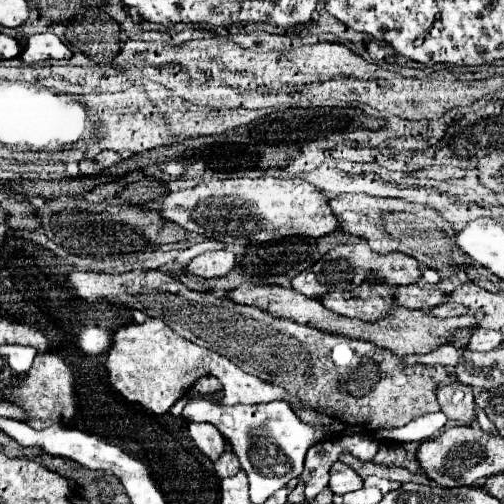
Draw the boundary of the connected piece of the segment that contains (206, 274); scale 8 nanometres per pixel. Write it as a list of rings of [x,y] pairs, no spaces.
[[[227,250],[217,252],[205,252],[201,256],[195,256],[187,266],[183,268],[185,274],[193,274],[199,278],[219,278],[225,276],[235,264],[235,254]]]

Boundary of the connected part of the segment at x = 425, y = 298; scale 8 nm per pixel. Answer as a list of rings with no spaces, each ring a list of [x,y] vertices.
[[[397,286],[395,300],[403,308],[411,310],[427,310],[439,306],[447,300],[447,296],[439,288],[419,288],[419,286]]]

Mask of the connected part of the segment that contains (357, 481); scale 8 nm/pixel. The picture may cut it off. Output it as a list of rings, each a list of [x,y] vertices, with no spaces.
[[[335,462],[333,468],[331,468],[329,488],[333,490],[333,494],[341,496],[341,494],[347,494],[347,492],[363,488],[363,478],[353,468],[349,468],[347,464]]]

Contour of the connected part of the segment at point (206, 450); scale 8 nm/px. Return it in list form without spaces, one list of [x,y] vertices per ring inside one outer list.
[[[207,422],[189,424],[189,434],[191,434],[195,446],[213,462],[219,460],[221,454],[227,450],[227,442],[221,436],[221,432]]]

